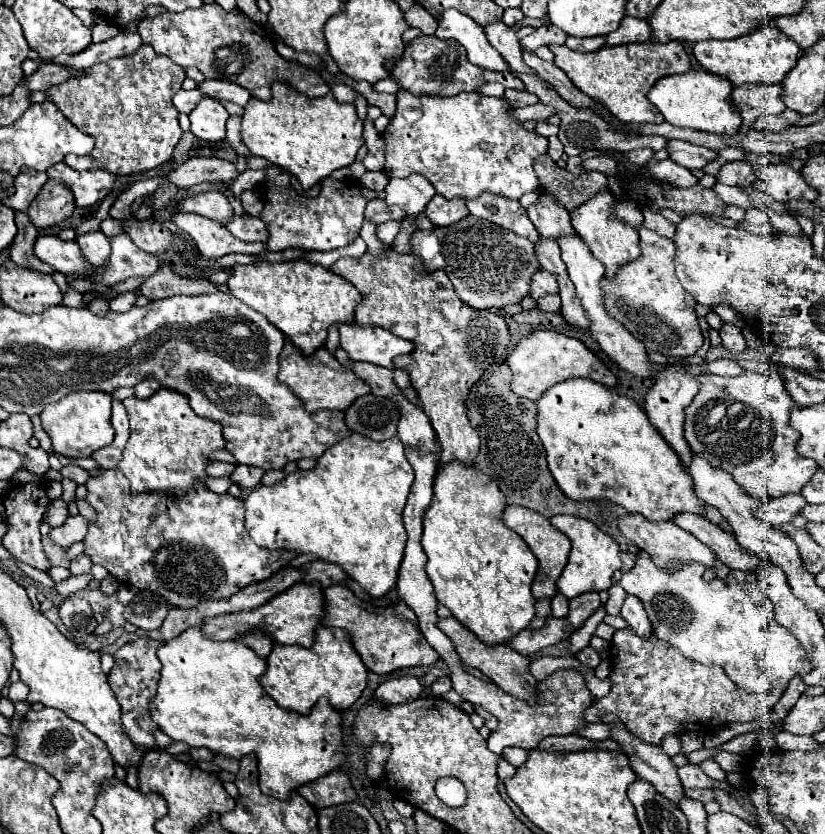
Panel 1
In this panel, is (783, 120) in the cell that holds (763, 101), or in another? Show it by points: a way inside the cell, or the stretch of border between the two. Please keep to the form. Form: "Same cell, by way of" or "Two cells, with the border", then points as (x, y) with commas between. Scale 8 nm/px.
Two cells, with the border (750, 128), (750, 126), (759, 117), (779, 115), (779, 113), (783, 112), (786, 108)

